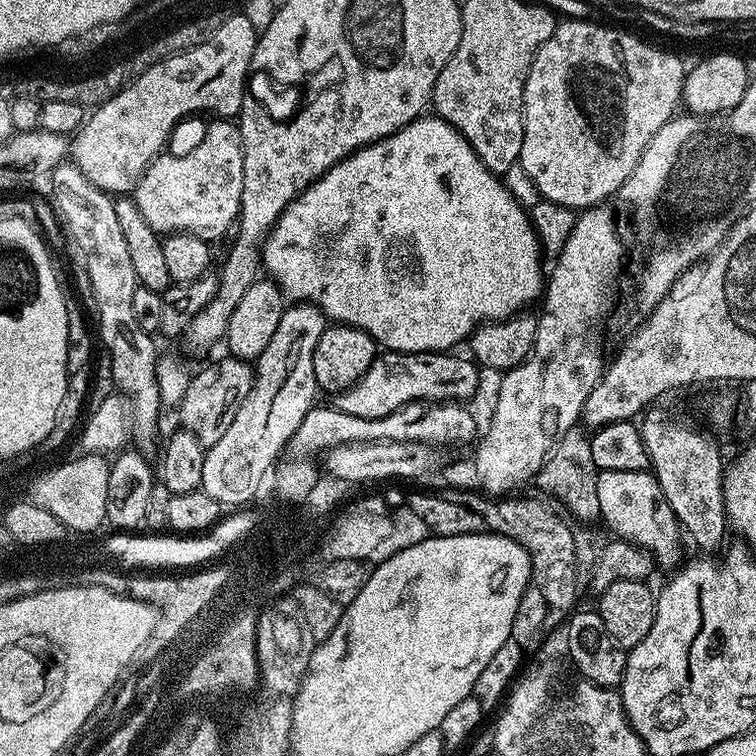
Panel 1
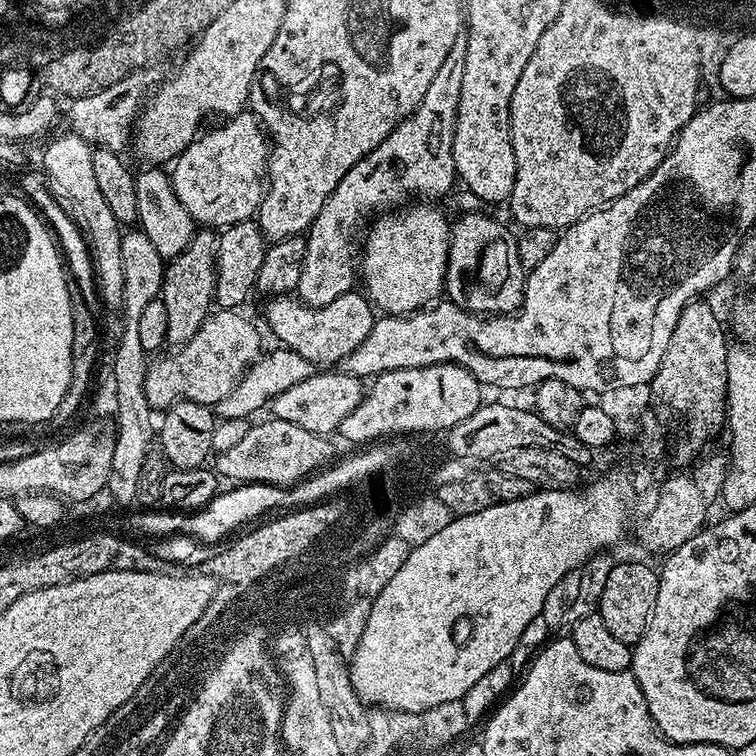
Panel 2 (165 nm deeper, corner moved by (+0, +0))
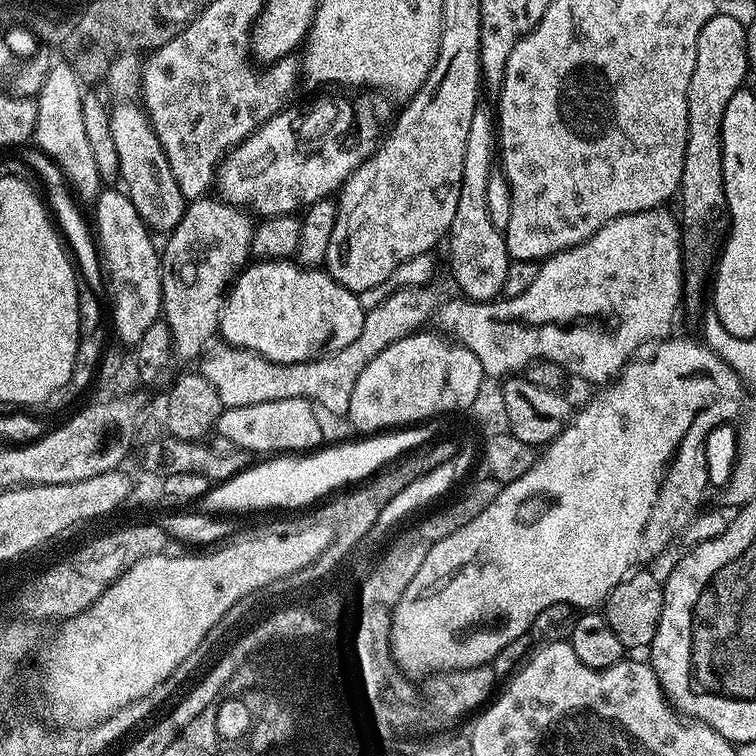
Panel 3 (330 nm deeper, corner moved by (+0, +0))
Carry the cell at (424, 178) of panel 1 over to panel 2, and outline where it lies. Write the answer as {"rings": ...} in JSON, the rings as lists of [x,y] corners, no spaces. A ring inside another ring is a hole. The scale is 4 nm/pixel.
{"rings":[[[416,202],[405,207],[401,216],[380,214],[371,221],[367,229],[368,237],[363,237],[362,251],[358,256],[358,276],[364,280],[363,291],[366,293],[373,309],[390,316],[406,316],[410,312],[419,312],[441,299],[446,288],[448,275],[448,241],[450,239],[450,220],[444,217],[440,208],[431,208],[431,203]]]}

